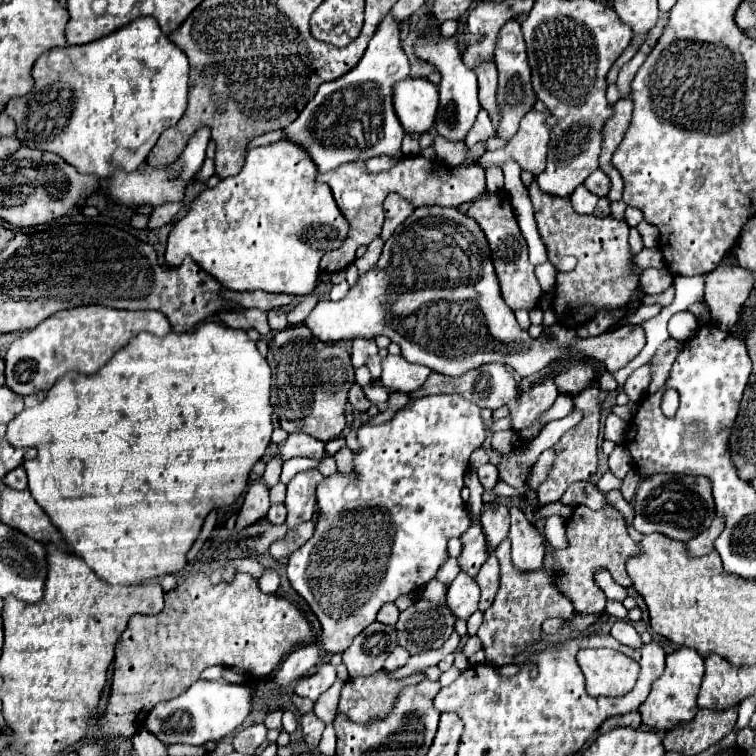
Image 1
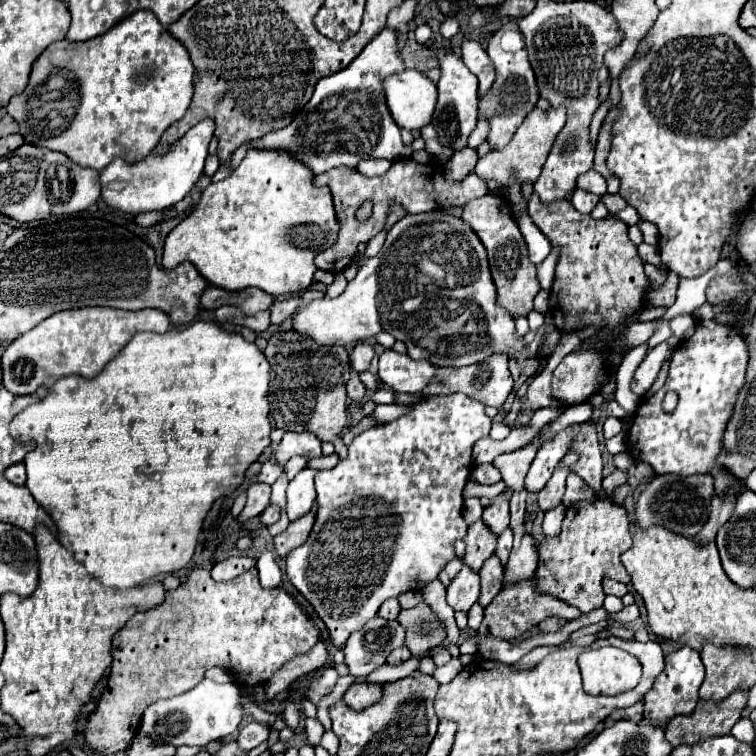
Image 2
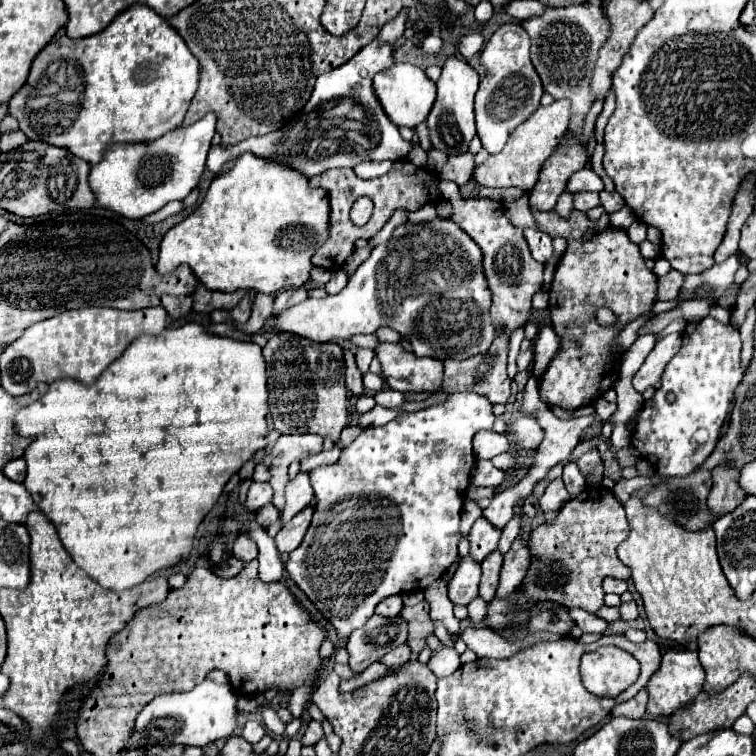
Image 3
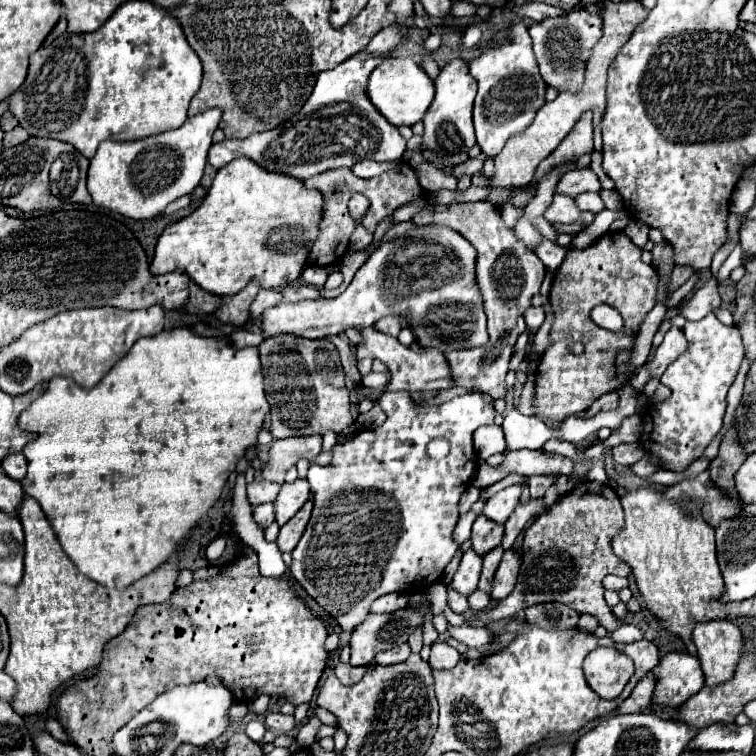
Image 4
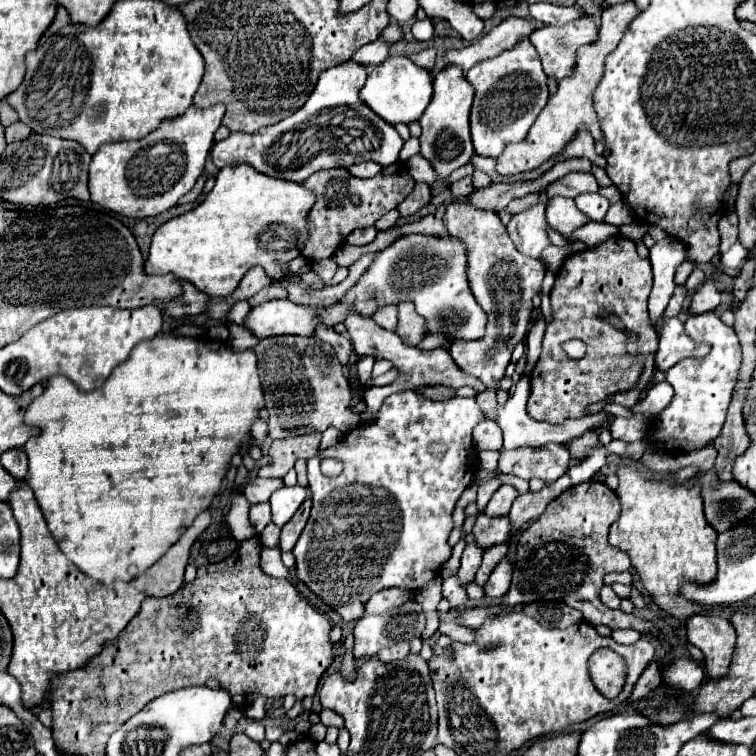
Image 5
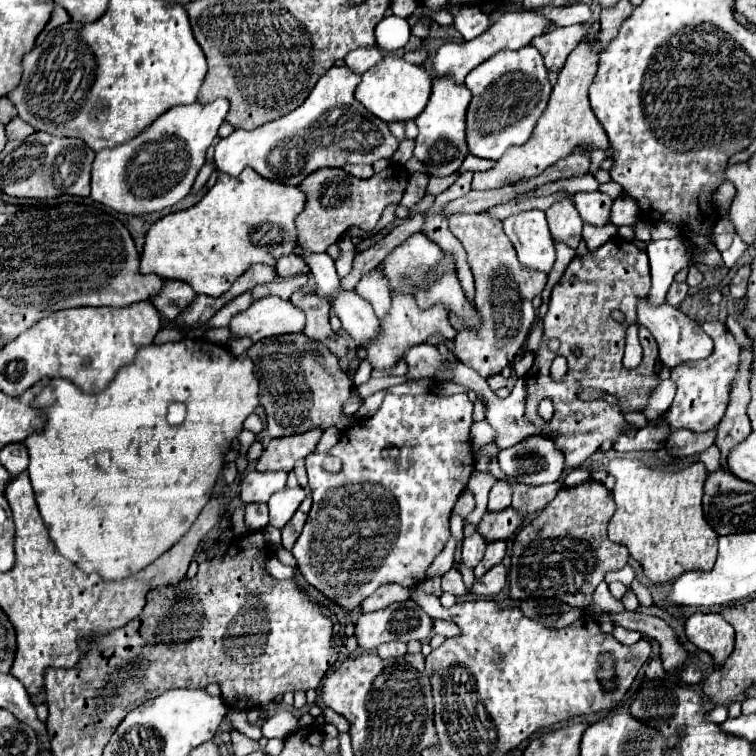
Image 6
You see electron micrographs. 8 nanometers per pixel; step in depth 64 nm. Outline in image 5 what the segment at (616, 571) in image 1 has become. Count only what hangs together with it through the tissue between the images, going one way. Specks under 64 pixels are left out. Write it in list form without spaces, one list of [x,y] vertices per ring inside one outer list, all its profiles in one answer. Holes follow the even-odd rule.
[[[588,480],[584,484],[572,486],[570,490],[562,492],[556,500],[552,500],[546,510],[534,520],[530,522],[530,526],[520,534],[518,540],[518,554],[516,554],[516,562],[514,562],[514,578],[512,578],[512,586],[510,592],[502,598],[500,606],[494,608],[472,608],[470,616],[464,616],[462,626],[468,628],[480,628],[484,624],[486,616],[494,616],[500,614],[500,610],[510,608],[510,606],[526,606],[538,600],[562,600],[564,604],[580,610],[586,618],[586,622],[598,626],[598,624],[606,624],[608,628],[634,628],[638,632],[650,632],[650,622],[638,618],[638,616],[630,616],[624,614],[620,610],[610,610],[600,602],[600,588],[602,588],[602,578],[608,572],[622,572],[631,567],[630,560],[626,558],[624,552],[616,550],[614,546],[610,546],[608,542],[608,530],[610,524],[614,524],[614,520],[618,520],[620,516],[620,504],[618,498],[614,494],[614,490],[610,490],[604,482],[598,480]]]

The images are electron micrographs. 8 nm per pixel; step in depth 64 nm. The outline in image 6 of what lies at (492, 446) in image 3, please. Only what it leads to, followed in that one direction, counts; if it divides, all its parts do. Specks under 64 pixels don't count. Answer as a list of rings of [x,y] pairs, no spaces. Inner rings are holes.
[[[486,420],[476,422],[470,430],[470,442],[473,450],[479,450],[482,446],[494,444],[494,430],[492,430],[492,426]]]

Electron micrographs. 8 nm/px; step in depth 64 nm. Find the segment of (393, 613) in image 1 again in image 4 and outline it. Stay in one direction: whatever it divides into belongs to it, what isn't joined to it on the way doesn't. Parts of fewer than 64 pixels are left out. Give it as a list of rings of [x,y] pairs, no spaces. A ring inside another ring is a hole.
[[[392,592],[392,594],[386,594],[386,596],[380,596],[378,600],[374,600],[372,604],[372,612],[378,612],[378,614],[390,614],[390,612],[396,612],[396,610],[402,610],[404,606],[408,606],[408,600],[404,594],[400,592]]]

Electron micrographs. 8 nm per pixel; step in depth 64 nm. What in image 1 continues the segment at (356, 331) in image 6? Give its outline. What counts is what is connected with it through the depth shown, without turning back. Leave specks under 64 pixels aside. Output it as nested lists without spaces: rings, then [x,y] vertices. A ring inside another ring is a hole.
[[[386,356],[382,360],[382,368],[384,372],[382,372],[380,382],[390,390],[398,390],[406,394],[422,386],[430,374],[430,368],[422,364],[406,362],[402,356]]]

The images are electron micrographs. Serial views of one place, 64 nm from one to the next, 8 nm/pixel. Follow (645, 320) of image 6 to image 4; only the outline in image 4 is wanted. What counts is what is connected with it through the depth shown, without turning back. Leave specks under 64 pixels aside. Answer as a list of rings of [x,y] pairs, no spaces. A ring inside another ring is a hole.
[[[670,328],[662,340],[662,344],[656,348],[652,362],[646,362],[642,368],[636,368],[634,380],[630,384],[636,390],[642,390],[650,378],[658,378],[664,374],[664,370],[688,348],[688,342],[684,338],[684,332],[680,328]]]

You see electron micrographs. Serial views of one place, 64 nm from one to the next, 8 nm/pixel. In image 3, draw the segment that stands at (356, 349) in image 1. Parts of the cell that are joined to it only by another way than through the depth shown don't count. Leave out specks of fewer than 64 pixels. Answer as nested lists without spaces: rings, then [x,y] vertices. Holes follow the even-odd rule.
[[[358,348],[356,354],[354,354],[354,358],[356,358],[356,364],[358,364],[358,370],[360,370],[362,374],[366,374],[368,368],[370,368],[370,362],[372,362],[372,358],[374,358],[374,350]]]

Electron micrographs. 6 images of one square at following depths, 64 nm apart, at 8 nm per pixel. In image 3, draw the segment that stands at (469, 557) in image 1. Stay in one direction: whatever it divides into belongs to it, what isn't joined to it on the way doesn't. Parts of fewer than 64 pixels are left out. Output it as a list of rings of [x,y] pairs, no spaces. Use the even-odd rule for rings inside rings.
[[[478,518],[470,528],[468,542],[470,542],[470,556],[474,562],[482,562],[490,552],[496,550],[500,540],[500,530],[494,530],[486,518]]]

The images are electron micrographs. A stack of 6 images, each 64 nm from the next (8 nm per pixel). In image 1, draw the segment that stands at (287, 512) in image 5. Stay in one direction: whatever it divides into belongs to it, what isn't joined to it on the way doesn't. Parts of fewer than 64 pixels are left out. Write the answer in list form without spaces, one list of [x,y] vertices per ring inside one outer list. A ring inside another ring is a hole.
[[[306,470],[296,474],[288,484],[286,494],[286,506],[288,506],[288,518],[286,526],[292,530],[294,526],[312,520],[316,512],[316,488],[322,482],[322,474],[318,470]]]

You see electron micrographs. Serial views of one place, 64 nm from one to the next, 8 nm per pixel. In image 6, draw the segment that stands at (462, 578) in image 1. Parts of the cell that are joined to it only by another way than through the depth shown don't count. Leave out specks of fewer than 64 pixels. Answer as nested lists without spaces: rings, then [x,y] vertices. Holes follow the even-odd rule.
[[[474,532],[472,536],[464,538],[464,546],[462,546],[462,562],[468,566],[468,568],[474,568],[482,556],[484,556],[484,550],[486,550],[486,542],[484,538]]]

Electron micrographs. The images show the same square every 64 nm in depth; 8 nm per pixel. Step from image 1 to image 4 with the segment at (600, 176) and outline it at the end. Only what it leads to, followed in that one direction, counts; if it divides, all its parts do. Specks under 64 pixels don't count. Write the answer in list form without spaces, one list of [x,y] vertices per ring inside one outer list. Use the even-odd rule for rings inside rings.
[[[590,168],[572,170],[572,172],[564,174],[562,180],[558,182],[558,194],[566,194],[572,198],[582,192],[600,192],[600,190],[602,190],[600,180]]]

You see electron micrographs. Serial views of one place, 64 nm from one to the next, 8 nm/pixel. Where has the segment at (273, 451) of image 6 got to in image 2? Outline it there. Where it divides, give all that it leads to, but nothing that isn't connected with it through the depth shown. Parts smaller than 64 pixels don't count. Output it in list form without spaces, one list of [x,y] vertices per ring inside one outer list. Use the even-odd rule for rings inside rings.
[[[286,432],[282,442],[276,448],[276,462],[284,466],[292,456],[306,456],[306,458],[320,458],[322,456],[322,442],[312,436],[310,432],[294,434]],[[280,476],[274,484],[272,484],[272,504],[274,506],[280,506],[280,508],[284,508],[286,506],[286,489],[289,481],[284,478],[284,476]]]

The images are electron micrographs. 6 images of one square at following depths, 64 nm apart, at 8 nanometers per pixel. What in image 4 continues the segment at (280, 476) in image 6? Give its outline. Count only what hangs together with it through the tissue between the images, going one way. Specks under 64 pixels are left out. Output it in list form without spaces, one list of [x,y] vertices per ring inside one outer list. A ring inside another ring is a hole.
[[[254,480],[252,484],[248,484],[248,502],[252,506],[258,504],[266,504],[266,502],[274,502],[278,496],[278,484],[270,484],[266,480]]]

